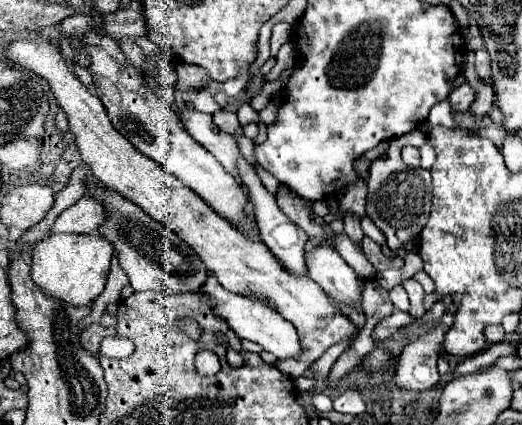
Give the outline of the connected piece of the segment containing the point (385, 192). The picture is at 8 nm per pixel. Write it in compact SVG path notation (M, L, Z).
M388 152L382 160L376 160L368 172L368 196L366 216L386 234L388 248L398 250L402 244L416 240L426 226L432 206L432 178L430 170L410 168L402 162L400 152Z

